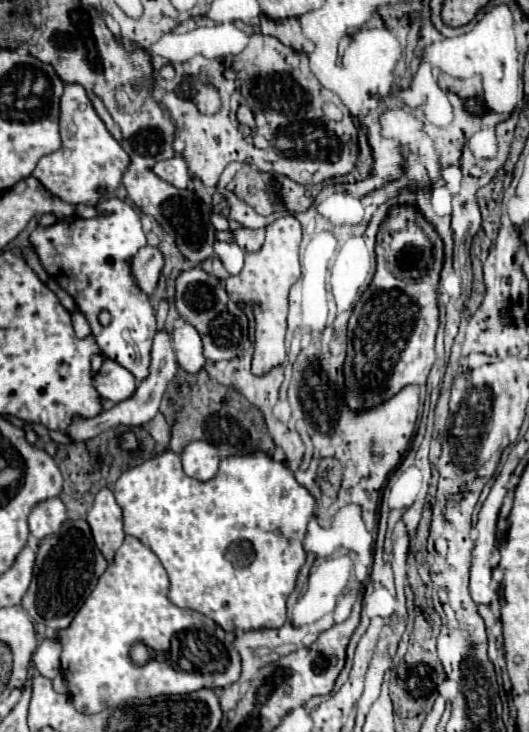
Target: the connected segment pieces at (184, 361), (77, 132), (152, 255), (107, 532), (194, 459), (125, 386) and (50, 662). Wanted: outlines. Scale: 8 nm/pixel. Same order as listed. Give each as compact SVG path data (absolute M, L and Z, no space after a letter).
M178 324L172 332L172 348L176 352L178 366L190 374L204 368L206 358L202 354L202 338L192 324Z
M66 84L60 98L60 136L62 148L50 156L44 156L32 174L62 200L96 206L102 198L96 188L106 186L108 194L112 194L120 186L120 176L126 170L126 164L130 164L130 158L106 130L80 84Z
M147 245L142 247L131 259L132 278L134 284L148 296L156 290L160 268L164 266L164 258L157 247Z
M102 488L96 494L94 506L88 510L86 520L90 524L98 550L110 562L114 558L114 552L122 546L126 534L124 534L124 512L108 488Z
M198 440L198 442L190 442L184 448L182 464L184 464L184 472L190 478L206 482L216 476L220 456L212 444L202 444L202 440Z
M114 360L104 362L104 366L100 368L94 382L96 382L98 394L114 404L130 398L134 394L134 390L138 388L136 378Z
M46 638L38 646L34 654L34 666L46 678L54 678L60 674L60 644L56 638Z

